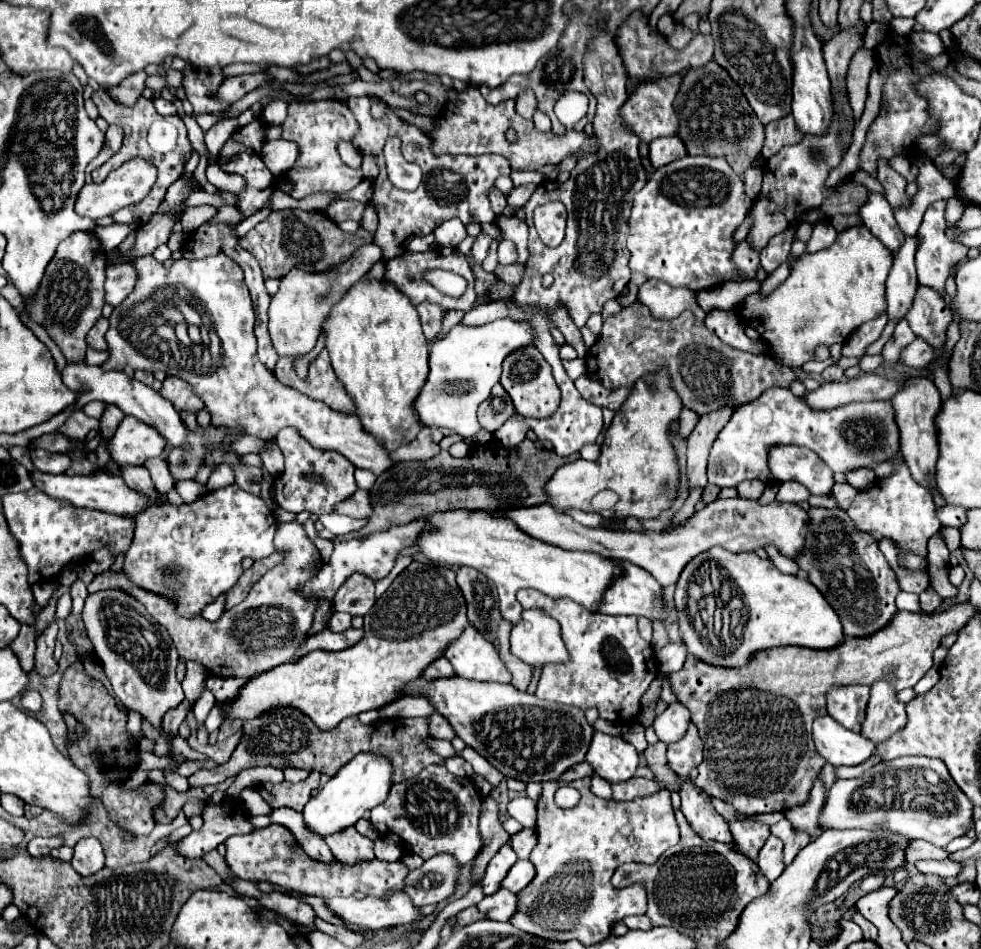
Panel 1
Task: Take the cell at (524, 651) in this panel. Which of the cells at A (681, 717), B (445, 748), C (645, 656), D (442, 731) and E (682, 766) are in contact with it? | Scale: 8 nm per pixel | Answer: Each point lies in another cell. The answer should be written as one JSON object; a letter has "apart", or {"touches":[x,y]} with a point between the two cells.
{"A":"apart","B":"apart","C":{"touches":[560,633]},"D":"apart","E":"apart"}

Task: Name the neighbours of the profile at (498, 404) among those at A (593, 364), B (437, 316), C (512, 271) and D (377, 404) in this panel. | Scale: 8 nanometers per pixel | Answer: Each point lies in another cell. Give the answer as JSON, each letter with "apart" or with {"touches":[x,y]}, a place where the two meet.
{"A":"apart","B":"apart","C":"apart","D":"apart"}

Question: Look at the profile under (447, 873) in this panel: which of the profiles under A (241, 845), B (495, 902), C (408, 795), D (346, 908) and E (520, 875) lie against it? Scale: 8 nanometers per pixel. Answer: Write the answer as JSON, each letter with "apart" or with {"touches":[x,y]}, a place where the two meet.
{"A":{"touches":[405,881]},"B":"apart","C":{"touches":[450,853]},"D":{"touches":[411,899]},"E":"apart"}

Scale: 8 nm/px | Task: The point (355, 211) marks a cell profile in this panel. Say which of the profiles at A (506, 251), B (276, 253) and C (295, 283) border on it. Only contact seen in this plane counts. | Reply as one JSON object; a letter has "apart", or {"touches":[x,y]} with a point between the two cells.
{"A":"apart","B":{"touches":[330,218]},"C":"apart"}

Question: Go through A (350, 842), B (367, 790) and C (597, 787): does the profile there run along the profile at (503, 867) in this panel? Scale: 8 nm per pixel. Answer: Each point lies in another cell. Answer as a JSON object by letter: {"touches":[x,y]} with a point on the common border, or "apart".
{"A":"apart","B":"apart","C":"apart"}

